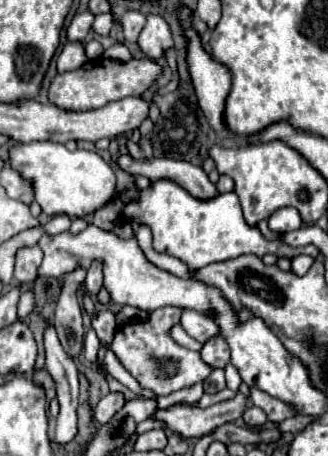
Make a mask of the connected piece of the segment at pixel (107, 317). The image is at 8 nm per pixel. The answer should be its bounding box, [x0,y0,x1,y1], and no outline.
[92,310,116,350]

